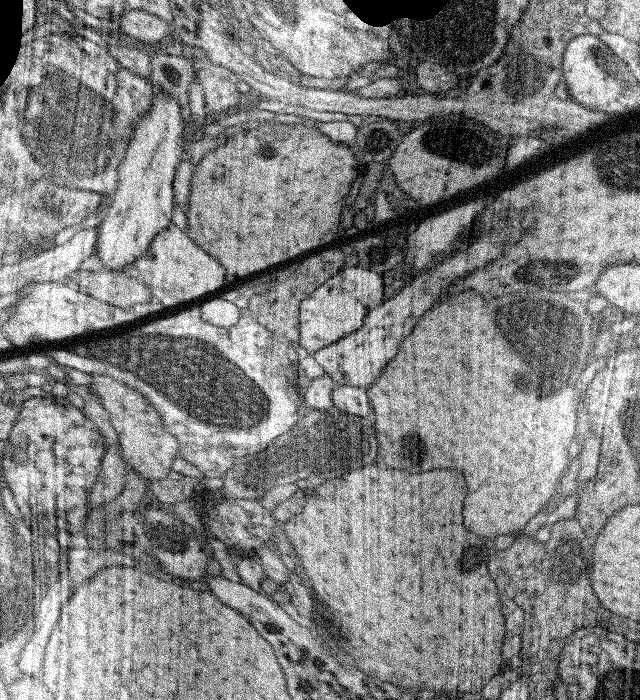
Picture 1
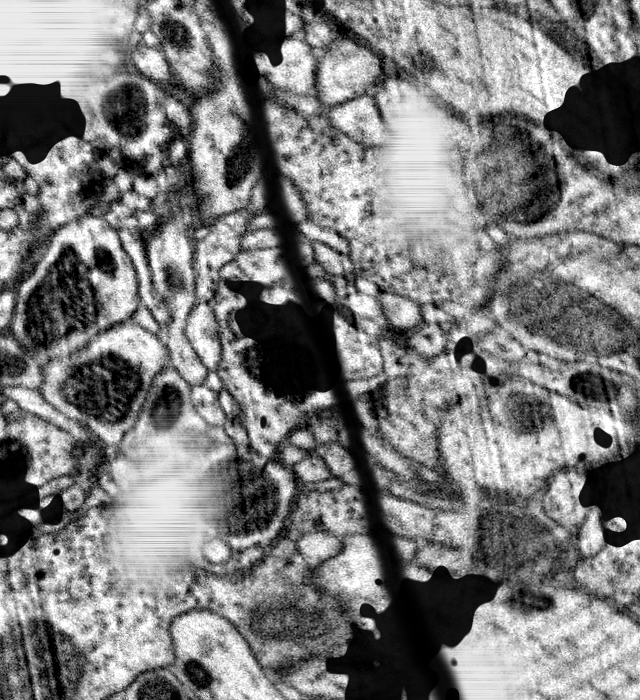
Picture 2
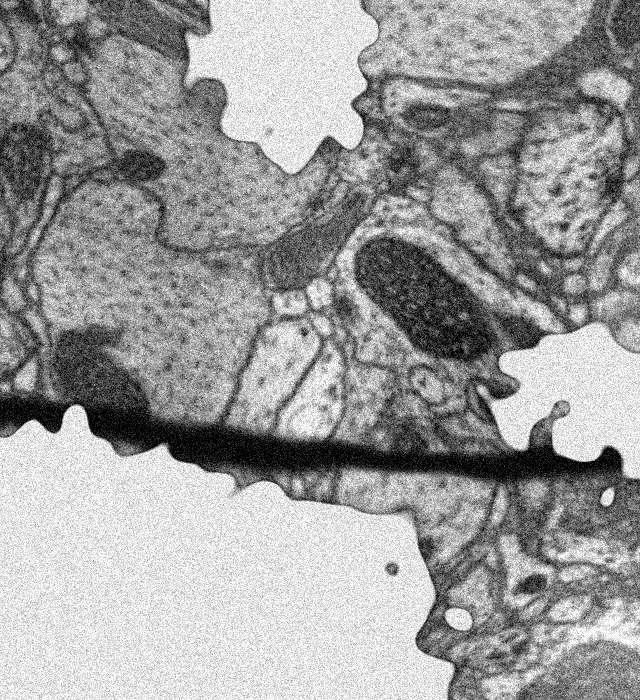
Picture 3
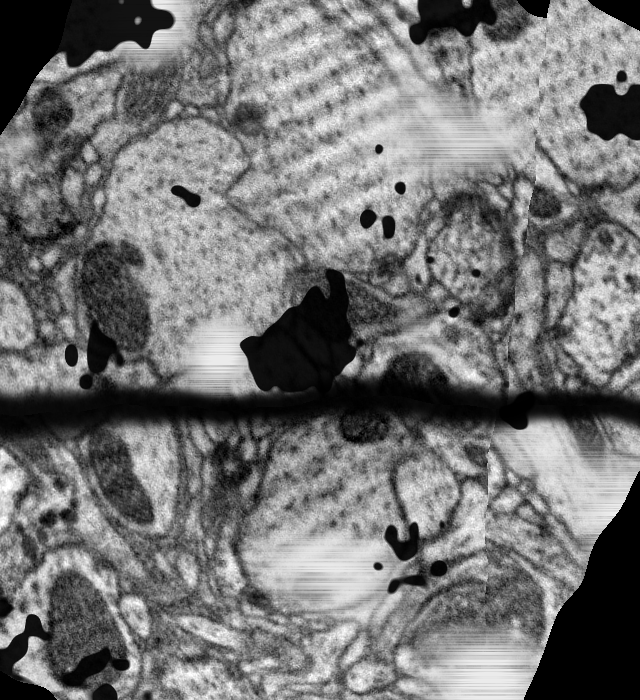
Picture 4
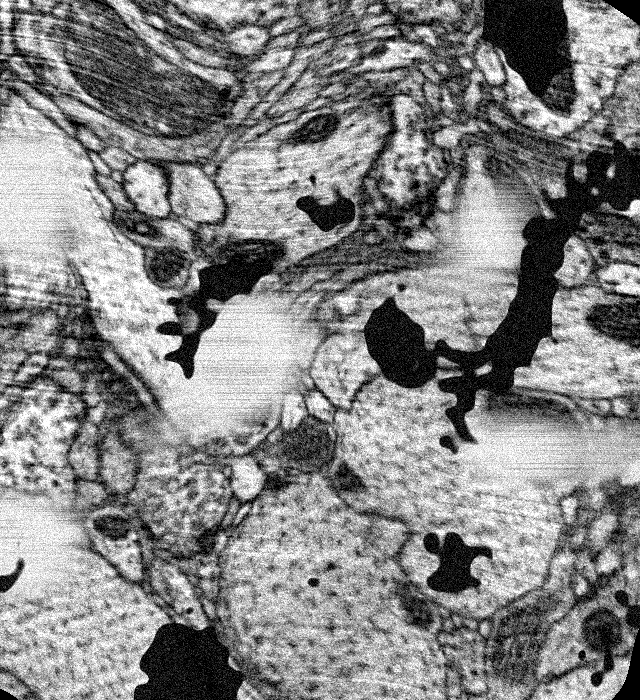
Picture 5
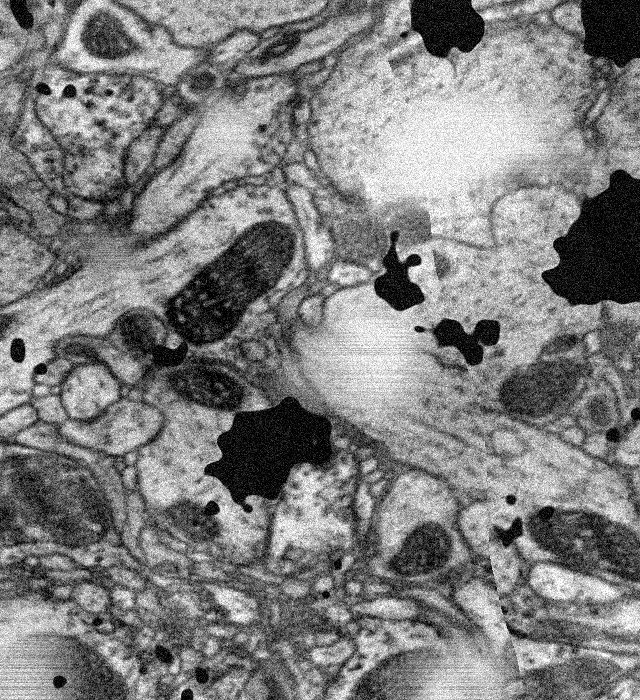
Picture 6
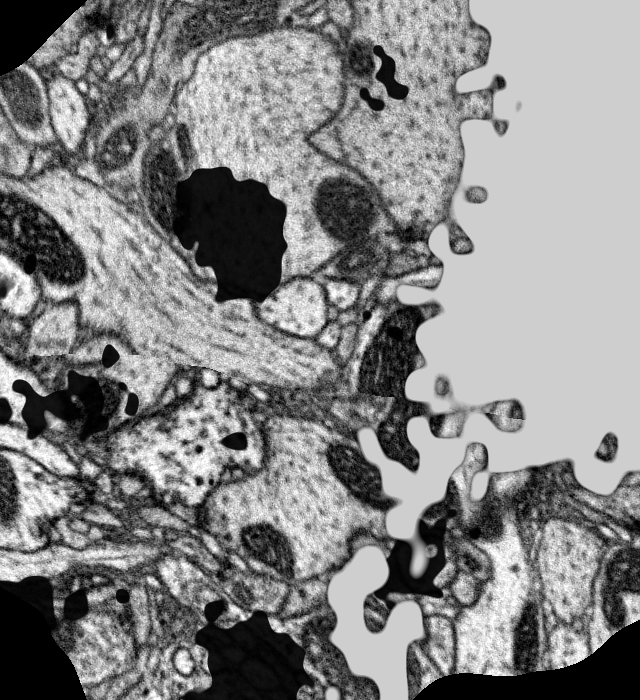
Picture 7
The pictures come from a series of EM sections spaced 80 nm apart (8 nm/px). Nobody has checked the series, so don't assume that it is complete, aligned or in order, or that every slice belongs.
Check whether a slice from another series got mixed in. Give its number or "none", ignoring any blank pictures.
2

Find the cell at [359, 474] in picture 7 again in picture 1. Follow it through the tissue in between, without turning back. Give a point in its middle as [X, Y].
[275, 206]

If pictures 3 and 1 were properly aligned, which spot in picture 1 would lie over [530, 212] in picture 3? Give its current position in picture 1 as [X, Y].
[85, 438]

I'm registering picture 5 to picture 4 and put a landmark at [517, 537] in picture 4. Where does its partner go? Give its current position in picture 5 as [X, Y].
[104, 125]

